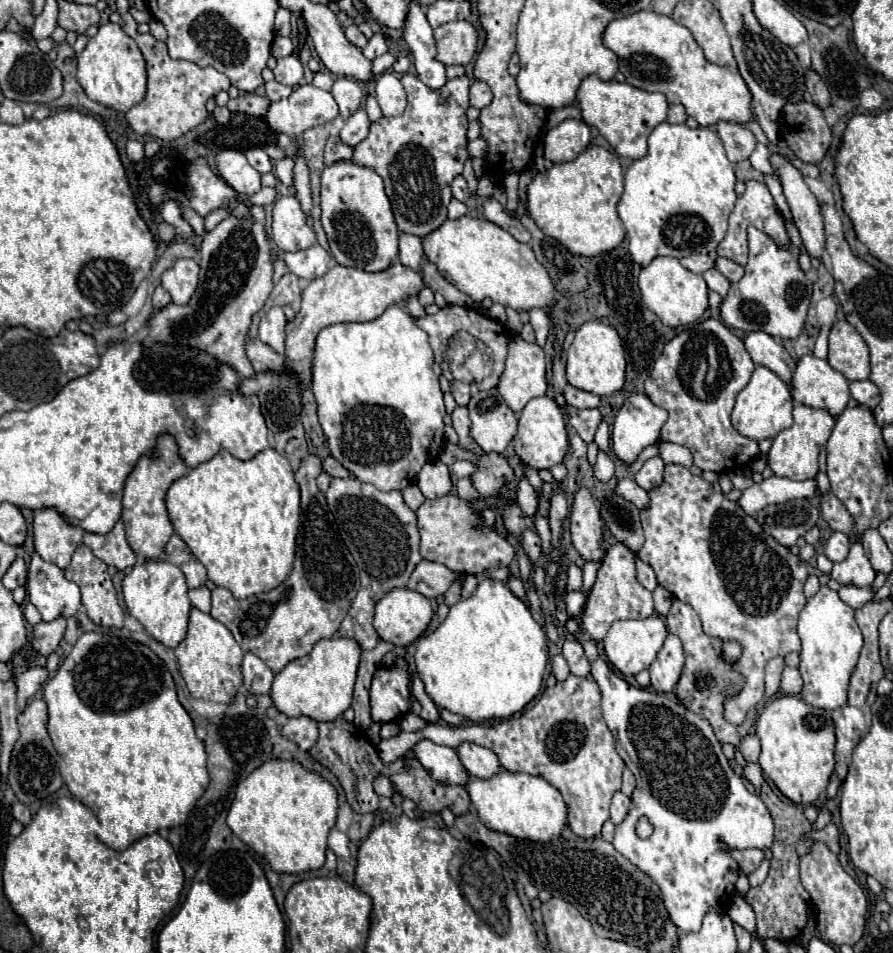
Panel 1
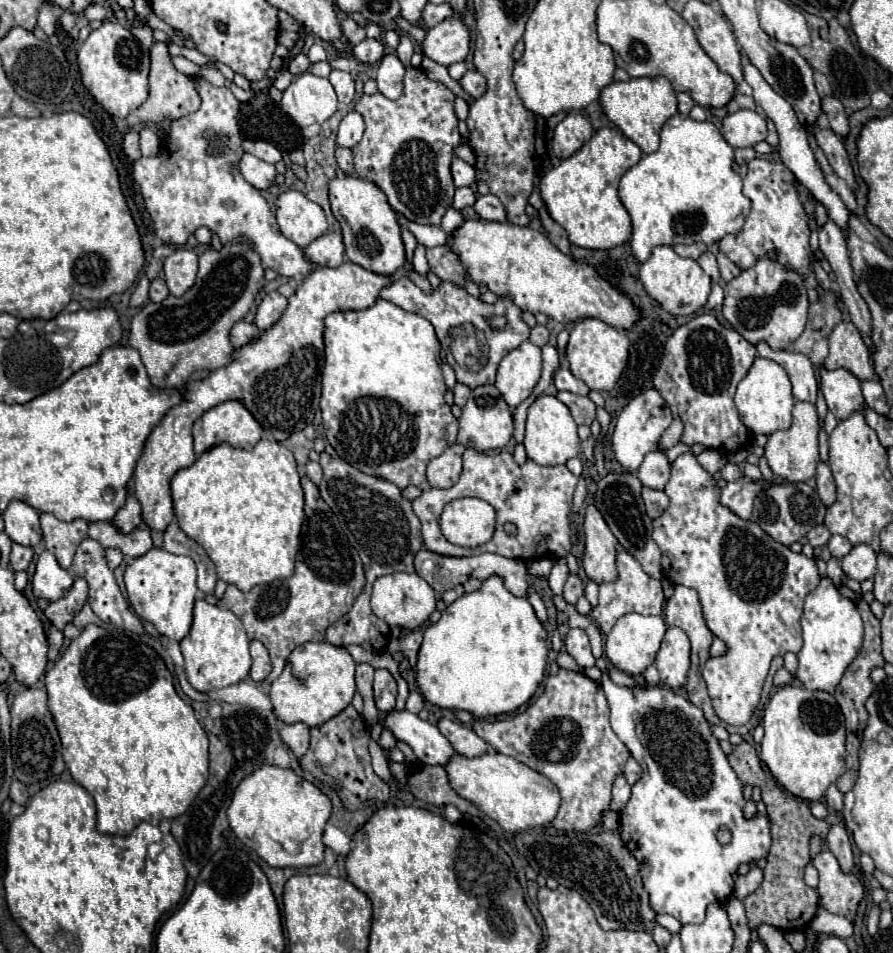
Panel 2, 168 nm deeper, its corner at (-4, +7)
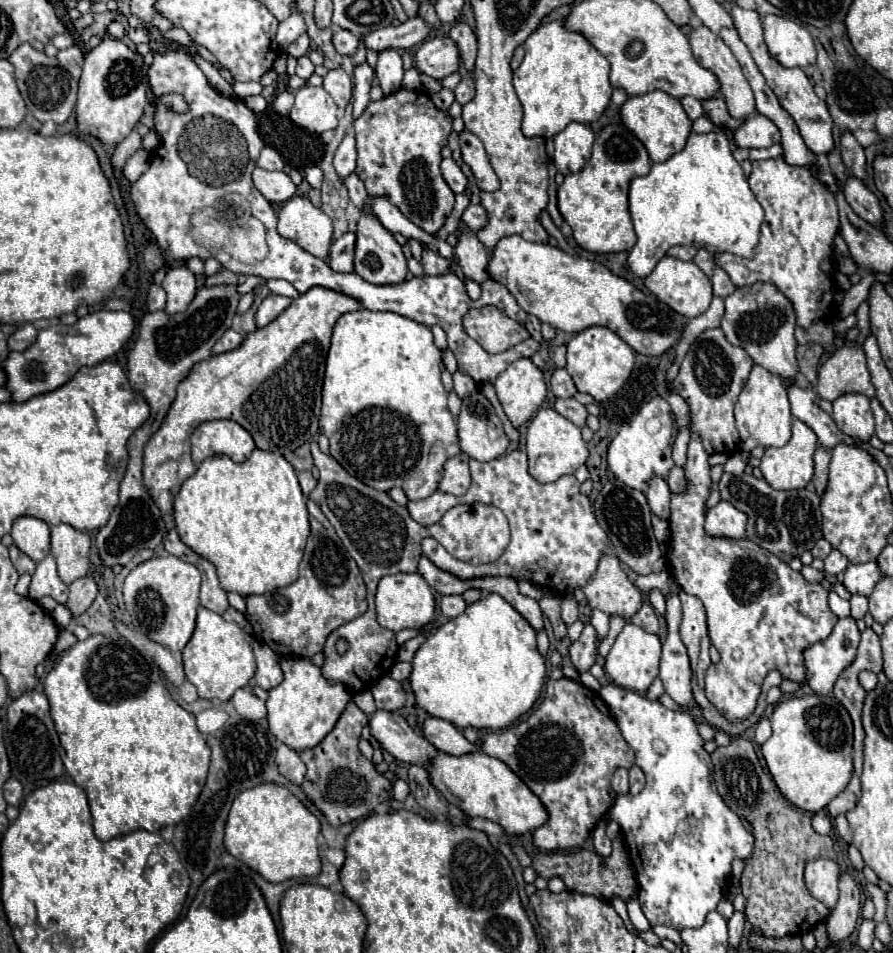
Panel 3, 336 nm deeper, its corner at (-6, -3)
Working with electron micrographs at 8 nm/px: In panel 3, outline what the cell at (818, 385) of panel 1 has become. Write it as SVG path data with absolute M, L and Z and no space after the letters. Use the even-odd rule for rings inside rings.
M845 393L837 397L833 401L833 421L845 435L857 441L869 441L875 431L869 399L861 393Z

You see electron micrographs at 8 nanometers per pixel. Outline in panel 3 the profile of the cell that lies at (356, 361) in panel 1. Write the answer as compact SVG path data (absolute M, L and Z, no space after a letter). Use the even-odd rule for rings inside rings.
M359 309L353 313L345 313L339 317L335 323L335 331L331 337L331 349L327 355L327 369L325 369L325 379L323 379L323 409L321 409L321 431L327 435L331 443L331 457L339 461L339 465L351 473L353 477L361 479L365 485L375 487L379 491L389 491L391 487L401 487L411 501L419 501L429 497L441 479L443 473L443 463L455 455L461 453L459 449L459 439L457 439L457 425L455 419L451 417L447 409L447 391L443 389L441 383L441 351L433 343L433 333L427 325L421 325L413 319L401 317L397 313L381 313L381 311L369 311L369 309Z

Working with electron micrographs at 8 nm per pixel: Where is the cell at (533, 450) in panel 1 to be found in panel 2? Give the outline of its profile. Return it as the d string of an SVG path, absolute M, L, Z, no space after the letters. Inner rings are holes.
M541 395L533 401L527 415L525 425L525 449L527 457L537 465L561 465L571 457L579 457L581 441L577 437L577 425L569 413L569 409L553 395Z

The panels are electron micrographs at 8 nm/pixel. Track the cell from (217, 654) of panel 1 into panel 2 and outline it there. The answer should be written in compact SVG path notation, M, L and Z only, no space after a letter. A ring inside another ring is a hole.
M205 599L195 601L191 631L181 641L181 653L185 659L185 673L189 683L201 693L235 685L247 679L251 669L249 637L239 617L235 617L229 609L207 603Z

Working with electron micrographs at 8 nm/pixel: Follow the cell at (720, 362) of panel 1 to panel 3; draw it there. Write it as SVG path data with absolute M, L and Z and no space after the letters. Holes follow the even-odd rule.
M707 329L691 343L679 365L677 377L669 383L669 393L677 393L687 401L691 411L691 429L701 437L707 453L731 455L739 449L733 405L747 383L751 367L753 359L741 347L731 345L721 329Z

